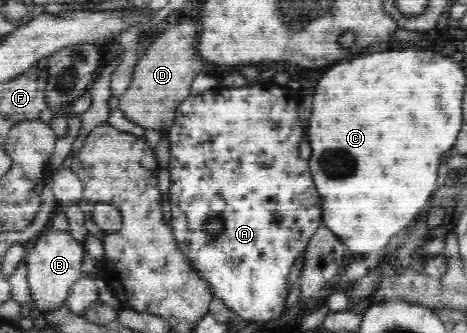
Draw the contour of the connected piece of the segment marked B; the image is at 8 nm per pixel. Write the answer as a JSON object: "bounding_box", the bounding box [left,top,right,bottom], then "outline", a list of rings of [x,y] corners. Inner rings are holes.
{"bounding_box":[24,229,85,312],"outline":[[[53,229],[43,231],[36,240],[34,247],[27,250],[24,264],[27,273],[27,285],[30,299],[42,312],[57,310],[65,305],[72,287],[82,277],[85,277],[80,266],[82,265],[83,248],[74,240],[69,232],[59,232]]]}

